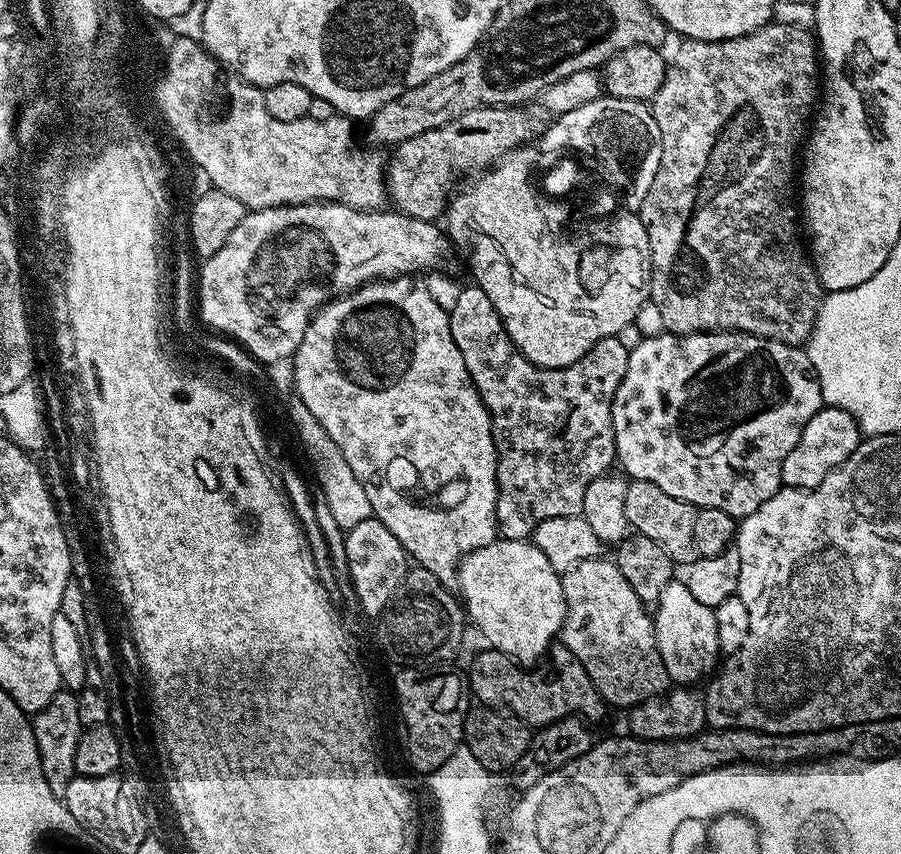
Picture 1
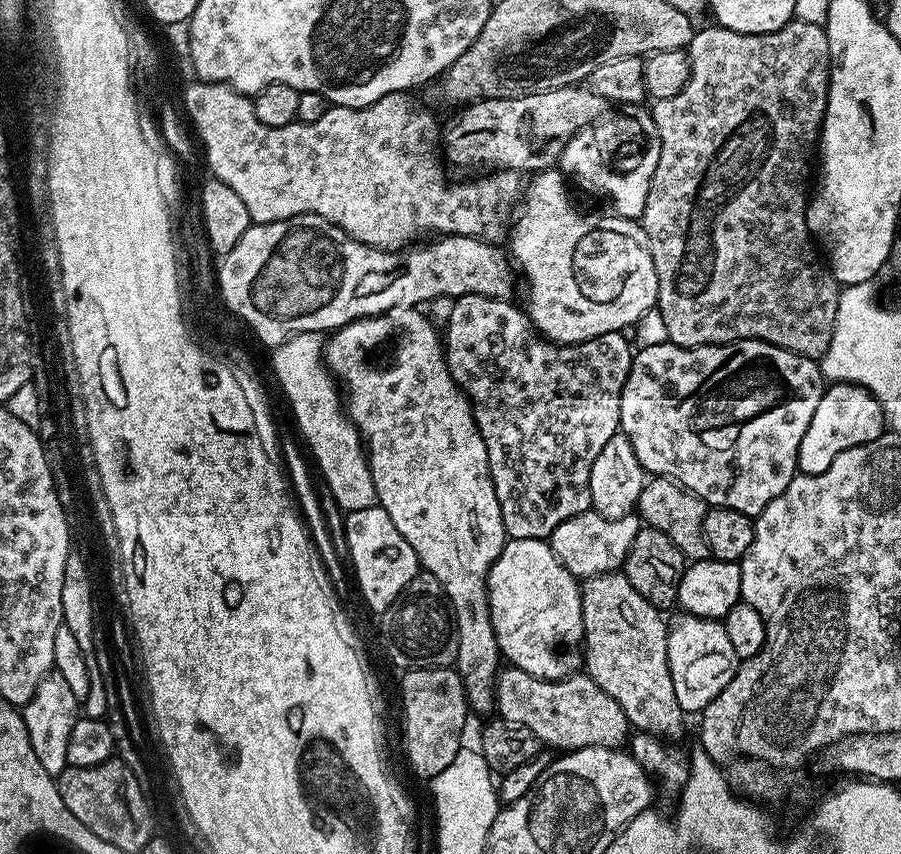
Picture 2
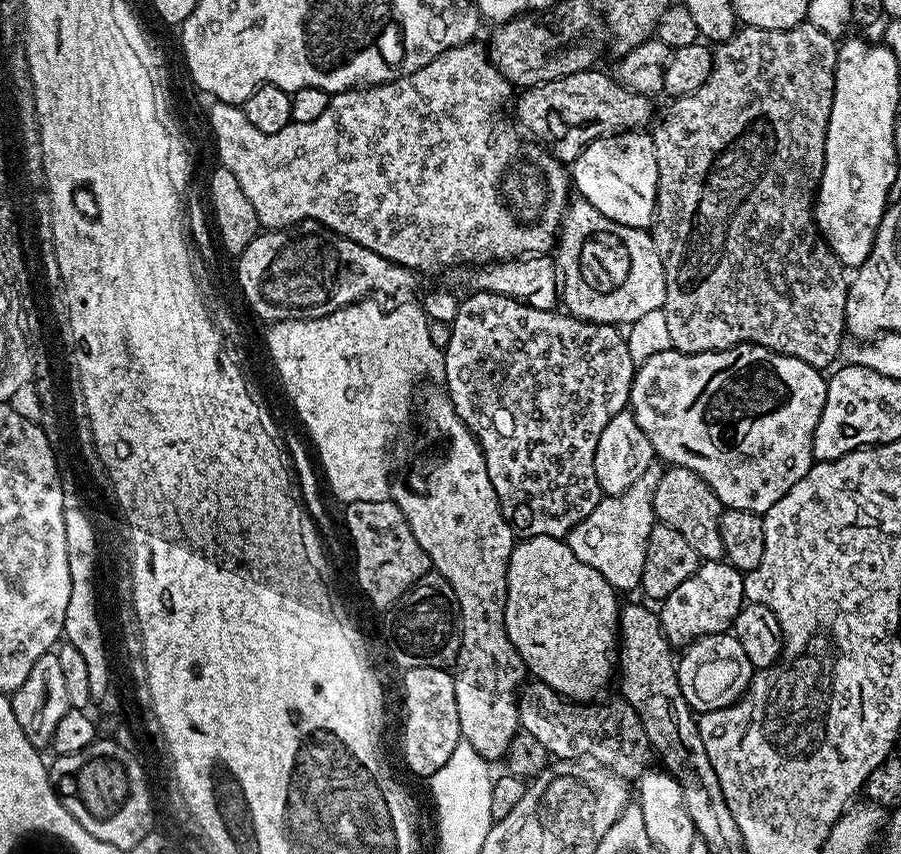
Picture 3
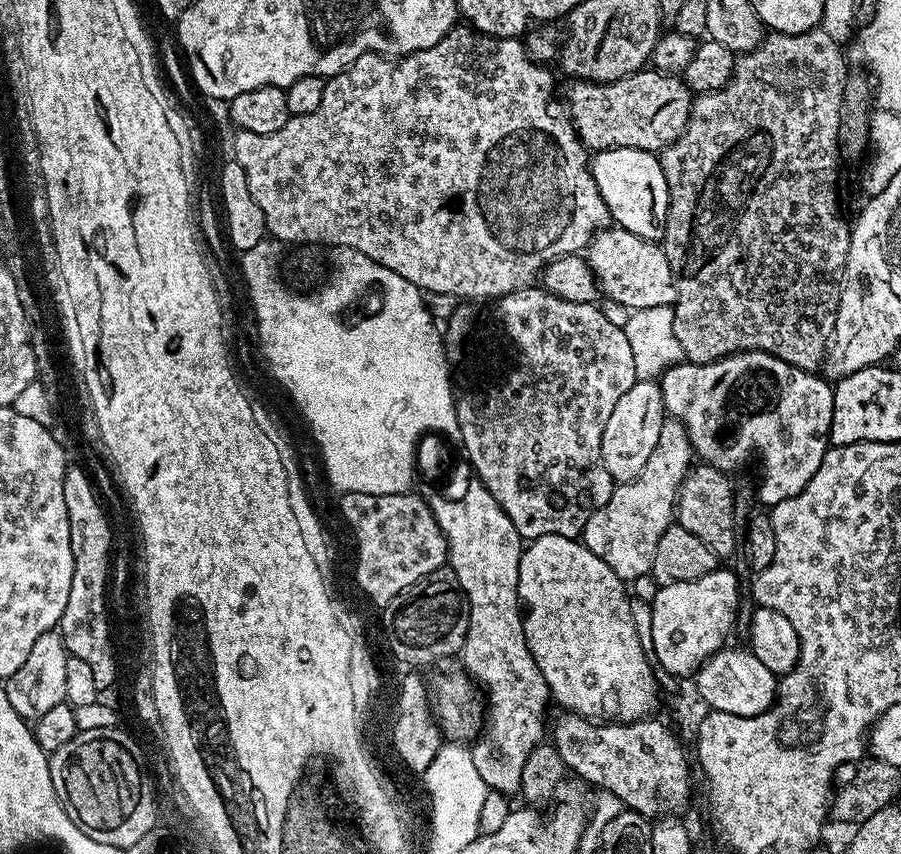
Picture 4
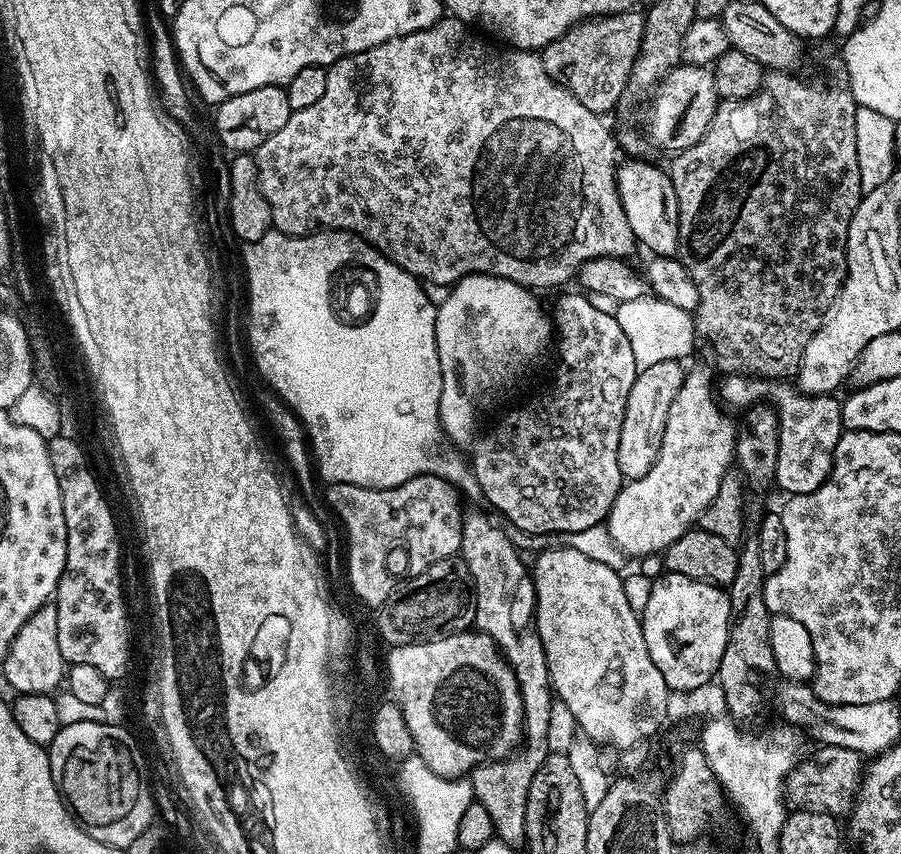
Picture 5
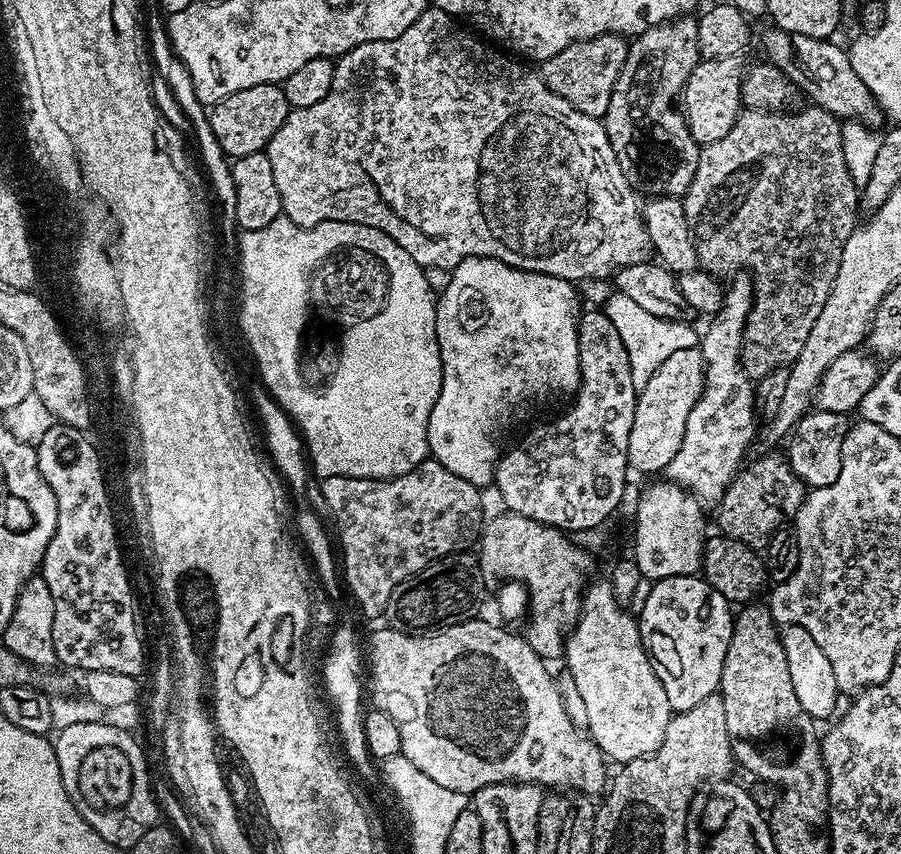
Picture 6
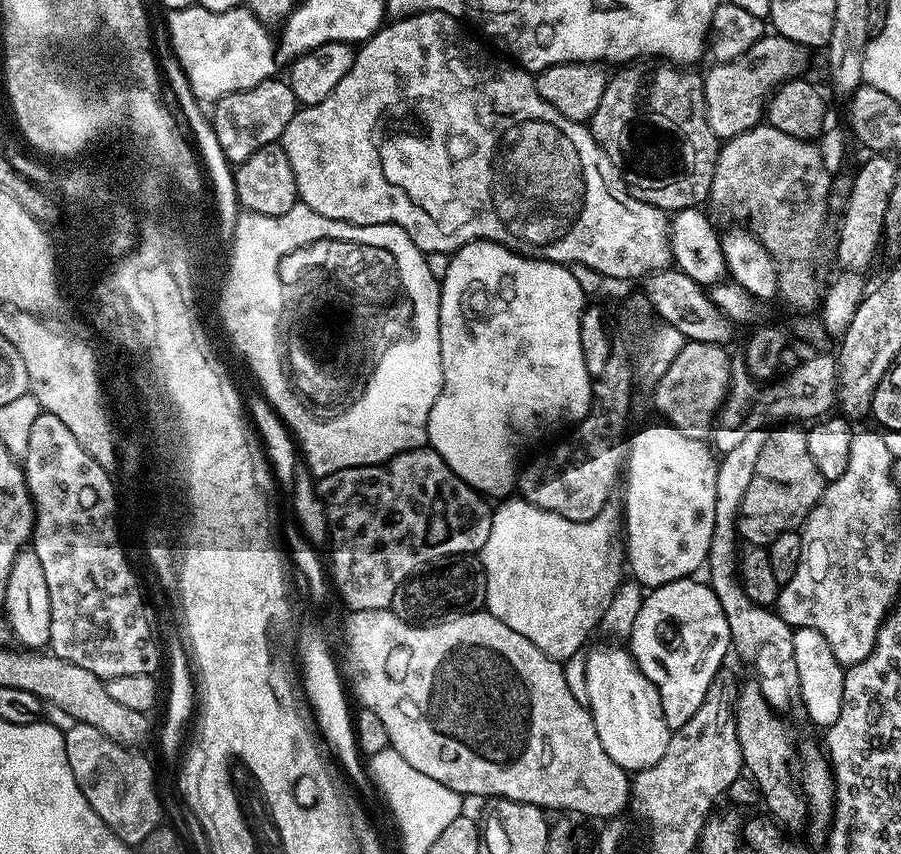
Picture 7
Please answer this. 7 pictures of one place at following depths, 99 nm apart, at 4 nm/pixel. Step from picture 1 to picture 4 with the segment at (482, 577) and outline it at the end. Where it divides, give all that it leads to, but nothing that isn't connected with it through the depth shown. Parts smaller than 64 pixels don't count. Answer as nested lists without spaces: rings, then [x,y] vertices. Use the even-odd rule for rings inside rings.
[[[539,536],[537,540],[531,541],[531,543],[525,547],[524,553],[520,555],[520,565],[518,566],[518,594],[520,595],[521,605],[523,605],[523,607],[526,609],[526,611],[523,613],[524,637],[526,638],[526,646],[534,658],[534,662],[538,662],[538,670],[542,670],[542,678],[546,678],[551,699],[555,701],[555,703],[557,700],[557,702],[561,704],[561,709],[563,709],[564,712],[574,712],[578,716],[586,716],[593,722],[611,722],[614,724],[629,724],[635,720],[642,720],[651,717],[653,713],[655,713],[652,711],[654,711],[656,708],[656,676],[654,673],[652,673],[653,665],[650,663],[650,656],[646,651],[645,641],[644,644],[642,641],[640,641],[640,632],[638,629],[636,629],[635,618],[632,617],[632,606],[634,606],[634,604],[630,599],[629,589],[626,587],[625,581],[620,580],[618,578],[618,574],[614,574],[614,570],[610,570],[610,566],[606,566],[606,562],[602,562],[602,558],[598,558],[598,554],[594,554],[579,539],[573,538],[571,536]]]

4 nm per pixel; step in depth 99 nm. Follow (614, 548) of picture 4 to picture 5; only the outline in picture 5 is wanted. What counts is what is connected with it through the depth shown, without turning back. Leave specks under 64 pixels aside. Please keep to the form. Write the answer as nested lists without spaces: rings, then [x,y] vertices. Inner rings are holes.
[[[704,368],[693,372],[691,369],[678,394],[674,394],[674,402],[670,402],[670,414],[666,414],[660,453],[654,466],[642,478],[627,481],[608,511],[608,536],[626,555],[645,558],[663,553],[682,534],[692,531],[706,506],[714,502],[714,494],[718,494],[718,486],[722,486],[722,478],[736,458],[738,424],[723,410],[721,401],[714,395],[711,374]]]

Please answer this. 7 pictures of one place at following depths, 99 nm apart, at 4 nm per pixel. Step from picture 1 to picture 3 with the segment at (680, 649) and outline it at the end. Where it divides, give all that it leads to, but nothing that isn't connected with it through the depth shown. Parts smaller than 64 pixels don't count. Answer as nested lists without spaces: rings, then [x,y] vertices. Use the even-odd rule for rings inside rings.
[[[719,632],[693,640],[679,653],[676,665],[678,686],[682,696],[698,714],[713,712],[739,700],[752,680],[753,667],[750,658],[742,650],[742,642],[738,642],[735,634]]]

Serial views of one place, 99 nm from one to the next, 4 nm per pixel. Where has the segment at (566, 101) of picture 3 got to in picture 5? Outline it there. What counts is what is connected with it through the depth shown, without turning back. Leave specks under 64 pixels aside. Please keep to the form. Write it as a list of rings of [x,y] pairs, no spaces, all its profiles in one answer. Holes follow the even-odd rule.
[[[681,63],[660,83],[656,95],[650,101],[650,107],[647,109],[647,139],[655,147],[657,144],[658,147],[665,148],[668,154],[681,152],[684,148],[694,146],[694,142],[698,142],[702,134],[706,134],[717,107],[718,97],[711,67]]]

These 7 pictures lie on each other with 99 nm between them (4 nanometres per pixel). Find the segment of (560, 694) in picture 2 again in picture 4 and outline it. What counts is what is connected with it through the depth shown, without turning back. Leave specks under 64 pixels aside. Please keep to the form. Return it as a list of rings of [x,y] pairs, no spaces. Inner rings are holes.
[[[564,712],[553,728],[551,725],[550,740],[558,754],[562,754],[569,773],[577,772],[586,783],[597,784],[597,789],[616,795],[629,809],[639,809],[639,804],[652,804],[655,800],[668,808],[684,808],[692,792],[688,785],[688,760],[680,749],[681,741],[675,735],[672,737],[663,722],[656,719],[614,724],[593,722],[586,716]]]

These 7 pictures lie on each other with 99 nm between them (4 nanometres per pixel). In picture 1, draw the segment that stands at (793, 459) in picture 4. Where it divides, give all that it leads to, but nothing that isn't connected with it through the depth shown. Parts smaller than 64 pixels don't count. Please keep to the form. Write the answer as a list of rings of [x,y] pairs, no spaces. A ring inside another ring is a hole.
[[[666,330],[661,336],[643,337],[638,346],[631,348],[628,353],[626,374],[614,394],[612,403],[616,459],[619,467],[624,467],[623,471],[631,479],[654,482],[654,486],[666,490],[670,498],[678,498],[695,509],[726,510],[726,514],[743,518],[754,514],[754,510],[758,510],[762,502],[766,502],[781,488],[782,462],[786,462],[786,454],[794,450],[806,422],[814,418],[814,414],[820,411],[823,404],[820,379],[817,378],[814,366],[803,347],[767,340],[761,336],[751,336],[745,332],[695,332],[689,336],[675,336],[673,332]]]

